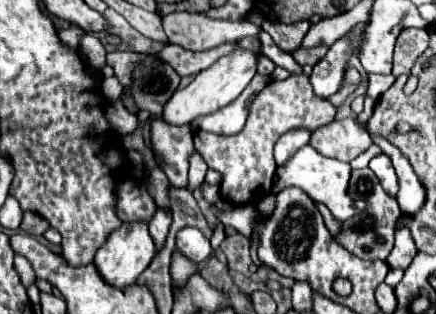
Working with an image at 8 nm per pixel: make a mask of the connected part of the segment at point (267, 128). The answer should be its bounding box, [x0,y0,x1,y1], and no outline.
[194,73,336,205]

